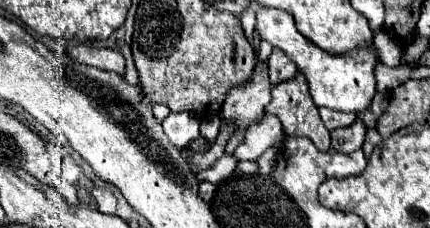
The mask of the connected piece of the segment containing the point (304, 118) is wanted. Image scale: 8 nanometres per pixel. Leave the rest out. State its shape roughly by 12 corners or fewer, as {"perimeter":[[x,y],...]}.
{"perimeter":[[302,73],[272,89],[266,113],[284,135],[330,149],[330,131]]}

